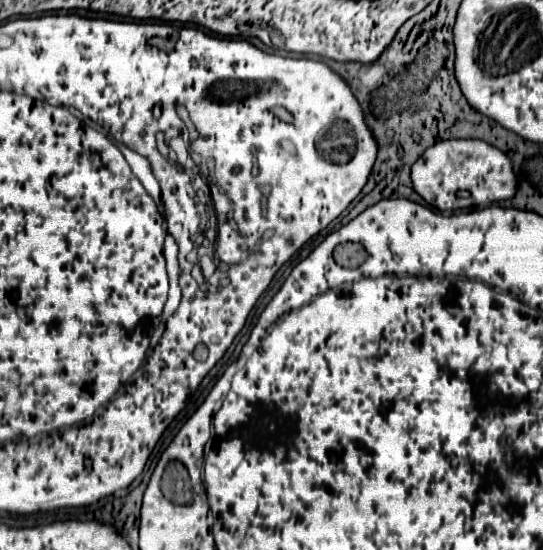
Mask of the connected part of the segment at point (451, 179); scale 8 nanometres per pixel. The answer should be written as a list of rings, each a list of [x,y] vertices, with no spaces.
[[[448,139],[428,147],[424,155],[412,165],[412,183],[414,191],[440,211],[504,201],[516,191],[516,177],[508,157],[500,149],[476,139]]]

